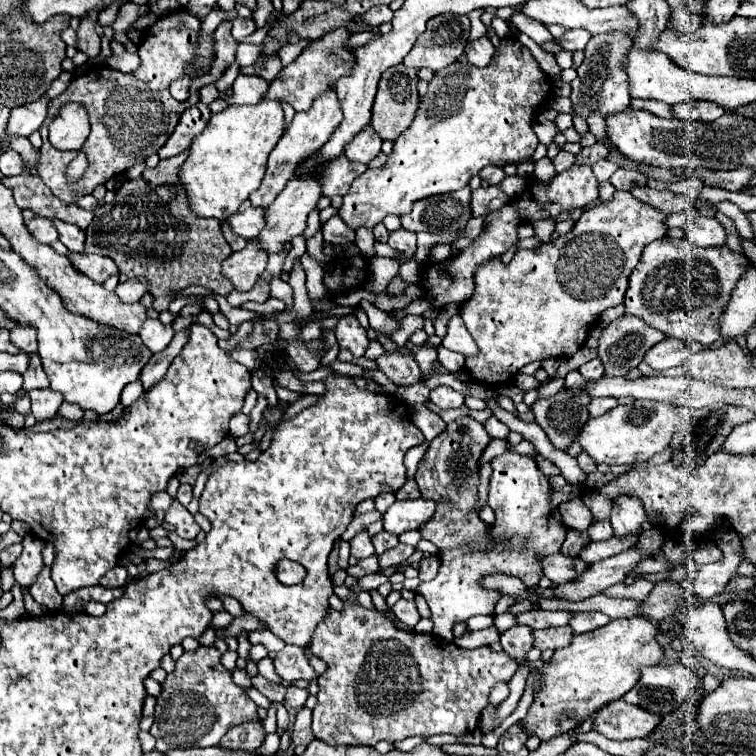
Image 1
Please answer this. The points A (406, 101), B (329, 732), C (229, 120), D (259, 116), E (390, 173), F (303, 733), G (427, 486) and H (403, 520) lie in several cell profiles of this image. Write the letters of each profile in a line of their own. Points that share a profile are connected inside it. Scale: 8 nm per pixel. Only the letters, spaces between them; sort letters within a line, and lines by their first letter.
A
B
C D
E
F
G
H

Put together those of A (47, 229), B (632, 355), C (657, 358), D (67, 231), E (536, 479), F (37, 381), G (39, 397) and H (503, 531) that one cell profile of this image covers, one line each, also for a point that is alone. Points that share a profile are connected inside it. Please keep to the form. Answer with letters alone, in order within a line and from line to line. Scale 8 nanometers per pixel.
A
B
C
D
E H
F
G

